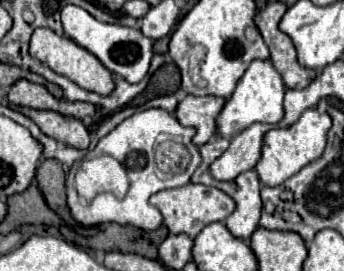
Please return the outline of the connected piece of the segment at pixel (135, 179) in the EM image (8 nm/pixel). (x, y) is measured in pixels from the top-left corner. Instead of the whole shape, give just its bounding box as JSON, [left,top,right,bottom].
[68,108,200,230]

